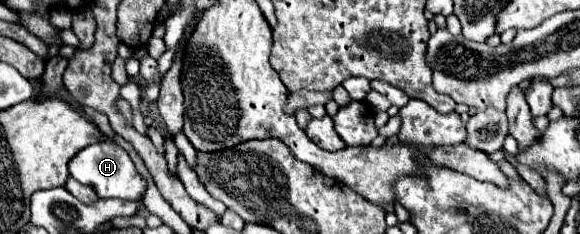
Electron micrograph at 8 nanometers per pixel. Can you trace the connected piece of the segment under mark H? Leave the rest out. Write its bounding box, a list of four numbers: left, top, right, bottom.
[70,139,146,199]

